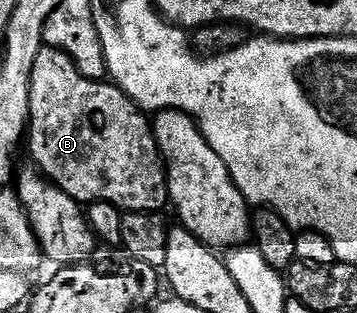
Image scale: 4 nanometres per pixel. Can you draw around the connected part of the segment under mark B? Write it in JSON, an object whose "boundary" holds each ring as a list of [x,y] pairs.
{"boundary":[[[43,47],[32,63],[28,143],[37,172],[73,201],[112,203],[132,213],[158,213],[167,208],[170,192],[166,186],[166,166],[154,138],[152,121],[123,89],[105,80],[90,81],[59,49]]]}

